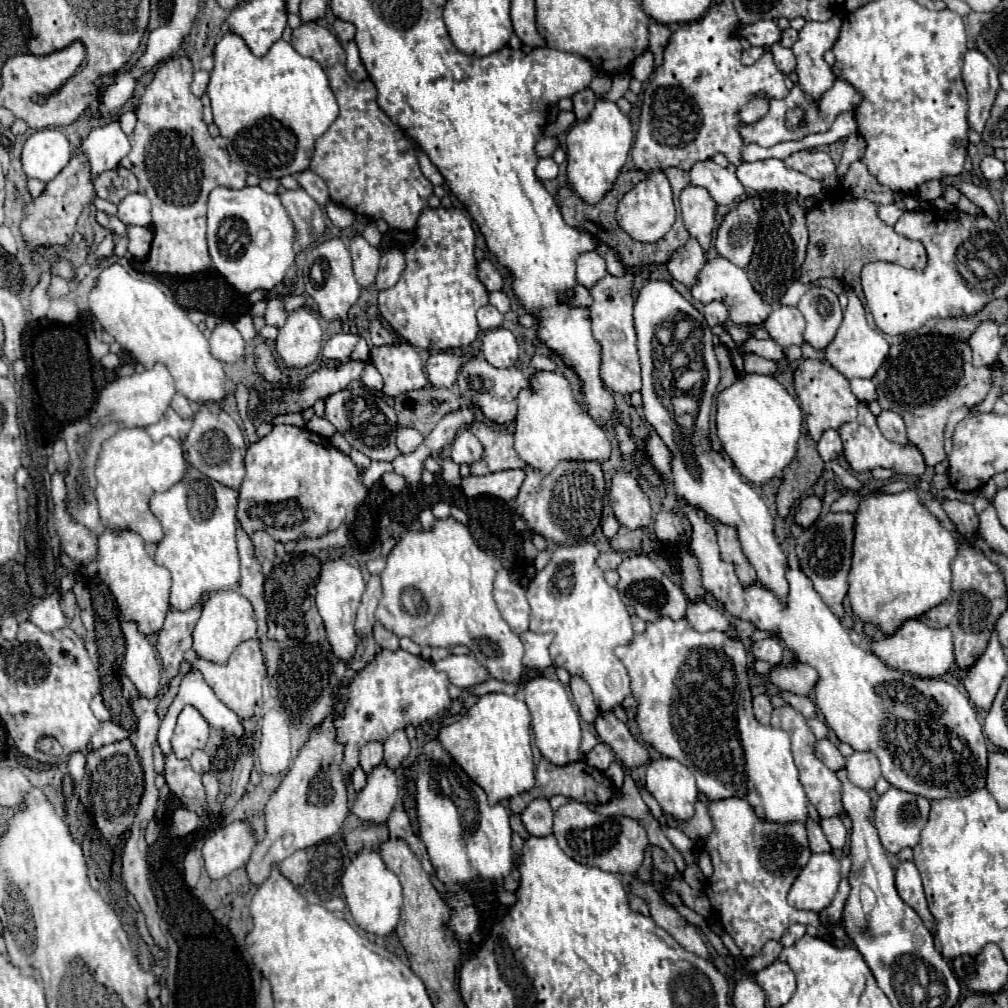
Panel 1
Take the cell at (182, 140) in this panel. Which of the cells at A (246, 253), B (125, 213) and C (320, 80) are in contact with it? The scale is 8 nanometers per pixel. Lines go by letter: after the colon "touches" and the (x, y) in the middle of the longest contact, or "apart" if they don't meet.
A: touches (205, 217)
B: touches (150, 205)
C: touches (230, 156)

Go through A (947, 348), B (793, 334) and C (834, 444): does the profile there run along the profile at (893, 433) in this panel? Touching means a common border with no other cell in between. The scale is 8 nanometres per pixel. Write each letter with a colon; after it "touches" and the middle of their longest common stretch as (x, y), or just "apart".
A: touches (902, 419)
B: apart
C: apart

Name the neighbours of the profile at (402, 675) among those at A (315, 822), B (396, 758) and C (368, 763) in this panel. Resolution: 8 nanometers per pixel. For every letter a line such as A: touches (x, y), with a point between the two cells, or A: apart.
A: touches (341, 746)
B: touches (392, 733)
C: touches (363, 745)

